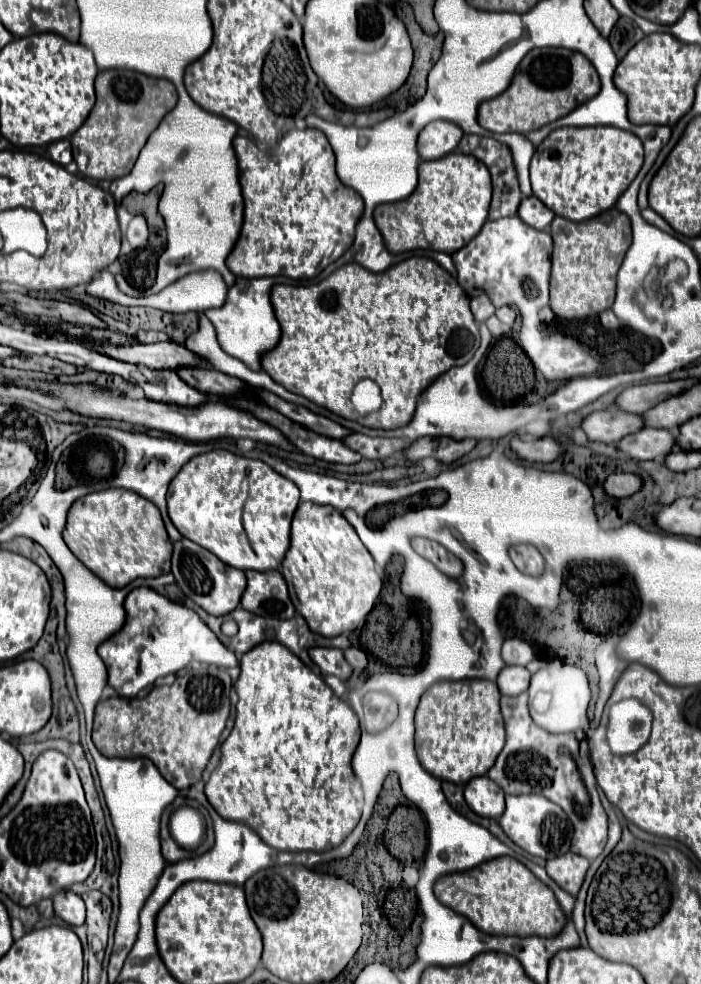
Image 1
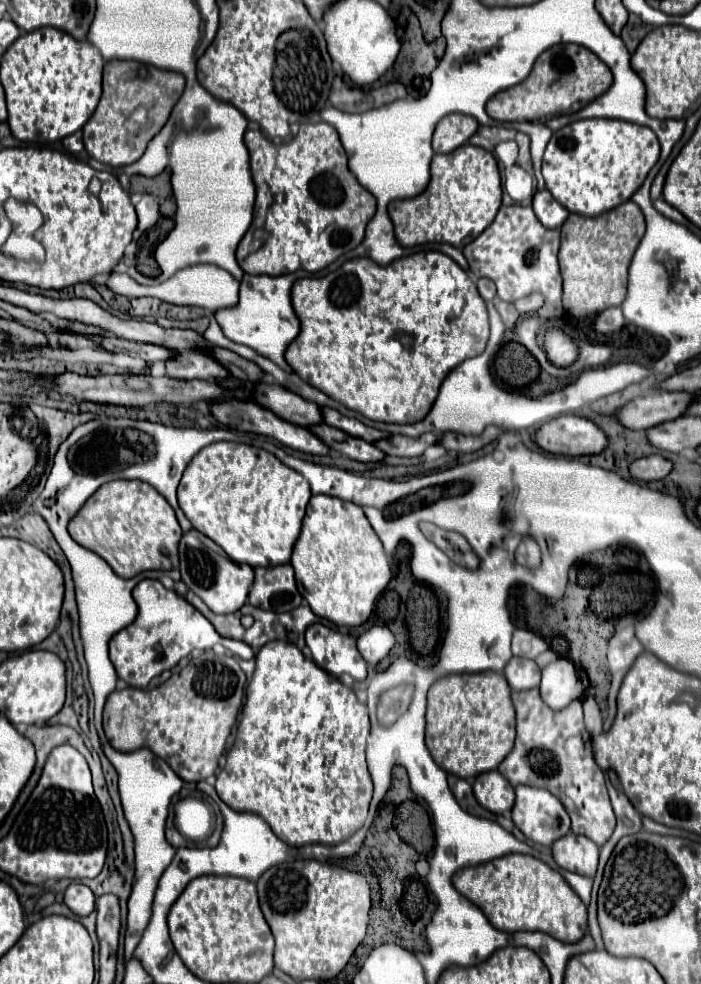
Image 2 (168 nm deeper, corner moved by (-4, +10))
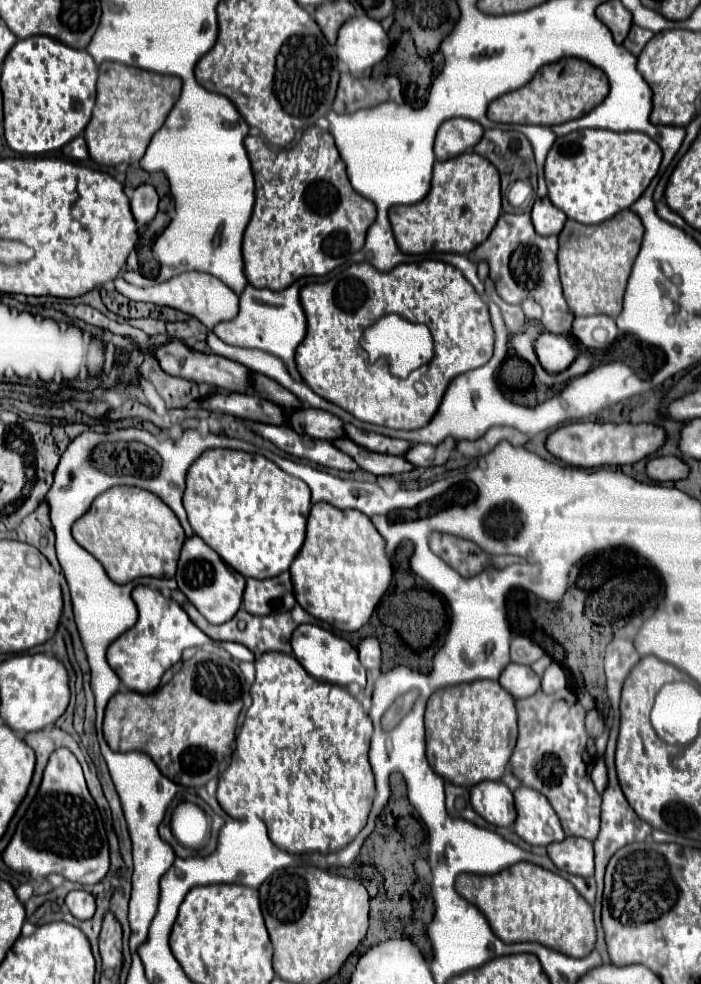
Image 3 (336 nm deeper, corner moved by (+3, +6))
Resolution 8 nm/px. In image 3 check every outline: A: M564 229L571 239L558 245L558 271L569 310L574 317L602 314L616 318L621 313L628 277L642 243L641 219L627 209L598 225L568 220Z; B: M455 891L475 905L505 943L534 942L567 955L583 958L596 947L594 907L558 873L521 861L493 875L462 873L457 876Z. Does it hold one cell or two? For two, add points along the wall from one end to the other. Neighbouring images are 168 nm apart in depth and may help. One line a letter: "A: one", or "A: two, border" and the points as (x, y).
A: one
B: one

